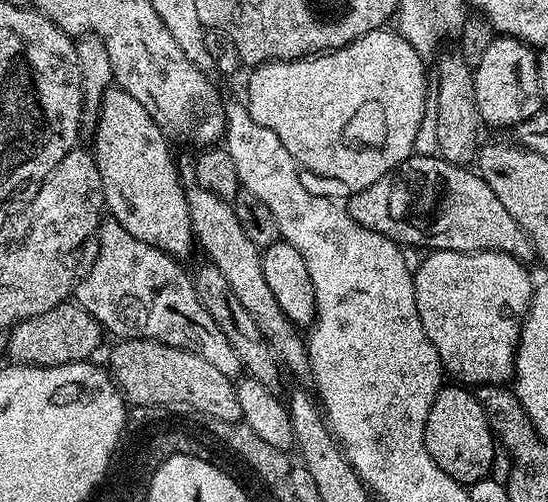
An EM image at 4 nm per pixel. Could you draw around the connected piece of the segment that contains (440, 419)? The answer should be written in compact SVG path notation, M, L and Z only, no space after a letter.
M441 387L440 393L428 411L424 441L426 450L430 450L430 458L450 474L459 484L470 486L474 482L485 479L492 468L492 459L498 452L498 444L492 435L492 428L486 422L486 414L476 401L475 395L467 387Z

